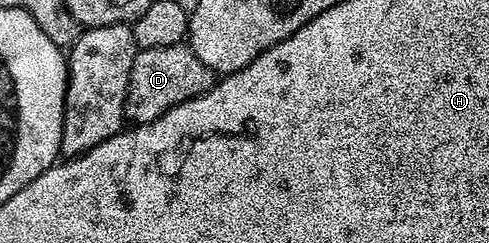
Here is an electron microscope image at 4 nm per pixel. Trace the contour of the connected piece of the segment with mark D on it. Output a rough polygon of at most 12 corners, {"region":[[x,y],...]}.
{"region":[[191,46],[137,49],[124,116],[153,122],[204,94]]}

